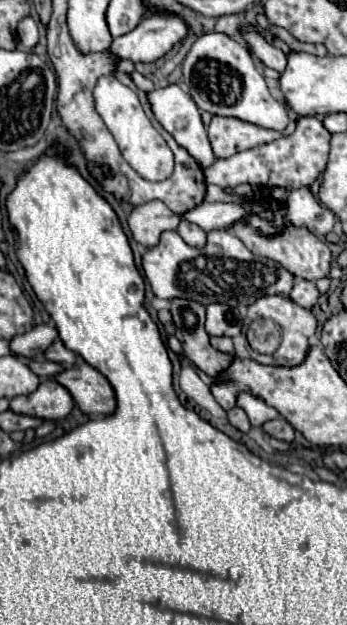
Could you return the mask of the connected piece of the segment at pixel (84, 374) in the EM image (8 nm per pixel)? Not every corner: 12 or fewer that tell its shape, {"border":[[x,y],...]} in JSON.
{"border":[[88,363],[54,381],[86,415],[110,415],[112,385]]}

